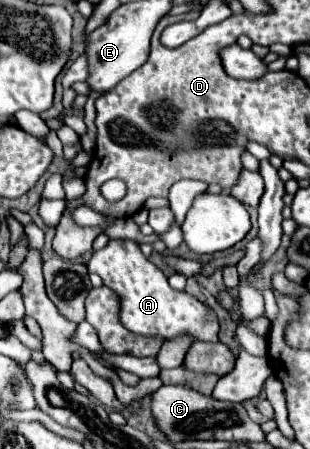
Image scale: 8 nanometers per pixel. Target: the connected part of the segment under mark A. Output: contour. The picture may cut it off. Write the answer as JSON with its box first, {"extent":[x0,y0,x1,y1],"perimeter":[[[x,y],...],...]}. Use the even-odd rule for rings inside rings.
{"extent":[88,240,218,342],"perimeter":[[[110,240],[106,248],[92,254],[88,270],[96,272],[104,286],[112,288],[120,298],[120,322],[126,330],[142,336],[160,336],[164,340],[176,336],[192,336],[202,342],[218,342],[218,318],[216,312],[202,304],[198,298],[178,292],[168,284],[164,272],[154,266],[132,240]]]}

